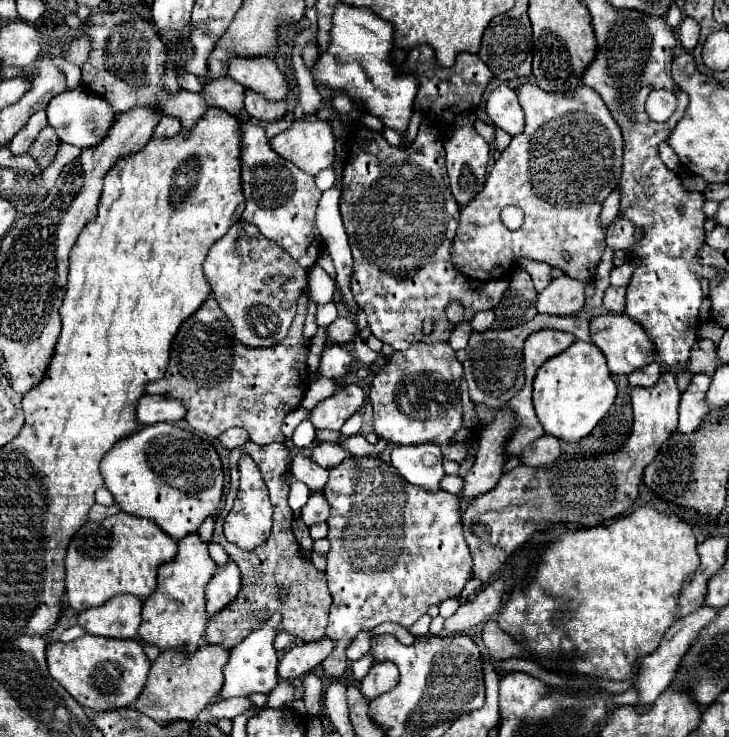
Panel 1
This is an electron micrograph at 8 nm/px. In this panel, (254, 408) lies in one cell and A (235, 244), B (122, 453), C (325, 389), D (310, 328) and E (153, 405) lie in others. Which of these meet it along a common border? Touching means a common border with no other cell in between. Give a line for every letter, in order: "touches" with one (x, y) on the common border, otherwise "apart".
A: touches (252, 346)
B: touches (194, 431)
C: touches (304, 393)
D: touches (305, 318)
E: touches (173, 398)

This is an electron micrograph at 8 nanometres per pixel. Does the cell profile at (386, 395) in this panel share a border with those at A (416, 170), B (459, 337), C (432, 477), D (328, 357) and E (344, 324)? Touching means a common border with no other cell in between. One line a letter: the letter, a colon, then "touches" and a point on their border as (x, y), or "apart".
A: touches (423, 342)
B: touches (450, 346)
C: touches (417, 444)
D: apart
E: apart

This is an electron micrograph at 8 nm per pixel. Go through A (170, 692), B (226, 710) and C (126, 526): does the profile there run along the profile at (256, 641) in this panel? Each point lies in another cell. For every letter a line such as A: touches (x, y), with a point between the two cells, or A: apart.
A: touches (222, 676)
B: touches (232, 697)
C: apart

